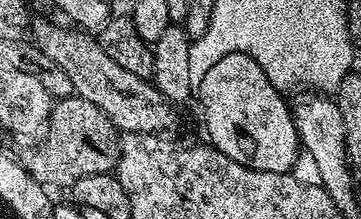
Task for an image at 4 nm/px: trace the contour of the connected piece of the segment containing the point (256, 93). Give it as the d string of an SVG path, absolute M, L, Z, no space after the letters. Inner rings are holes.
M227 54L202 76L198 83L198 98L204 109L204 126L208 129L207 141L221 150L230 160L248 167L249 170L277 170L279 174L289 173L295 167L298 153L296 120L290 106L284 103L285 95L262 72L253 58L245 54Z

